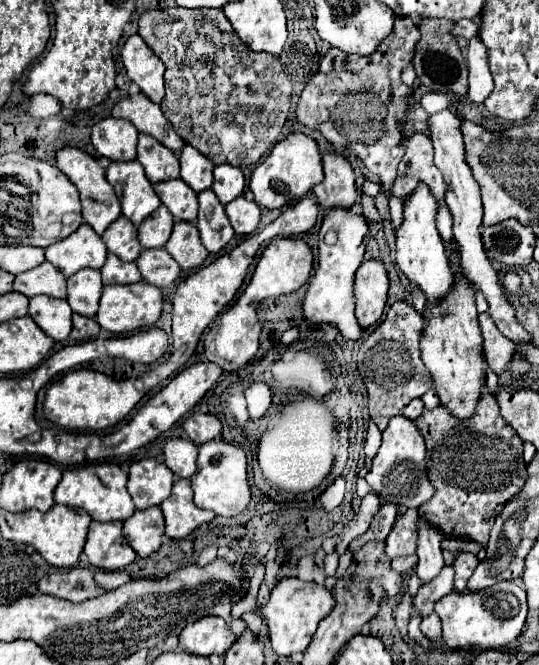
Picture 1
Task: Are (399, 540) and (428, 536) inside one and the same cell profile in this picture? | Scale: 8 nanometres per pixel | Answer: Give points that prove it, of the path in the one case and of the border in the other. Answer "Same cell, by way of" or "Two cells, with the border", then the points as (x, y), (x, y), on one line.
Two cells, with the border (416, 554), (418, 542), (416, 523), (419, 514)

